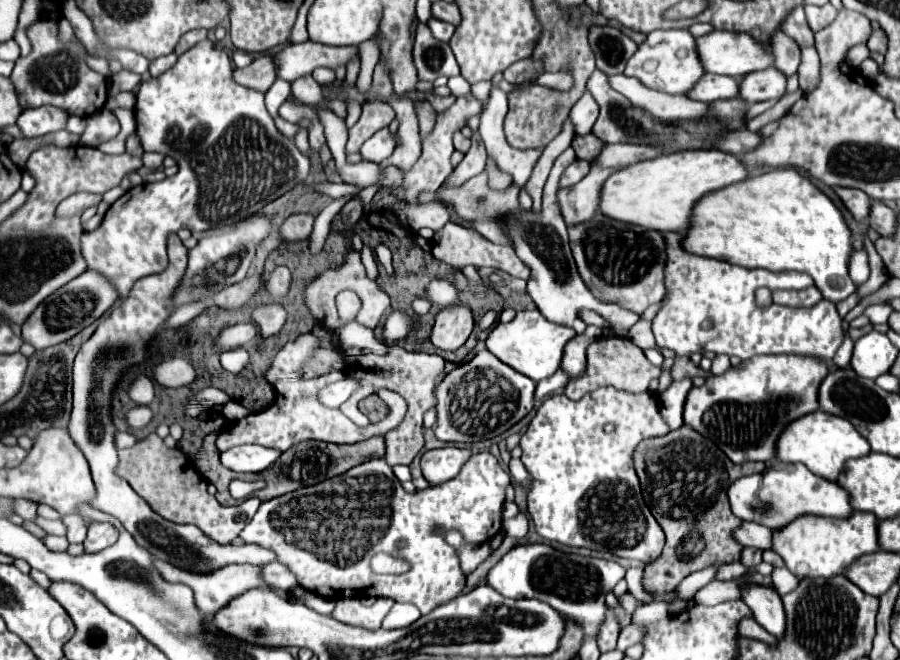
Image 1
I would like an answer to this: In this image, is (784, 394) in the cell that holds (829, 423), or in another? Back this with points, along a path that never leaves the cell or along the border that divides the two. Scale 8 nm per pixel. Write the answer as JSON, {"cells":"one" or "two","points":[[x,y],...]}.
{"cells":"two","points":[[776,460],[777,445],[786,428],[793,424],[794,420],[802,419],[804,416],[817,412],[820,409]]}

